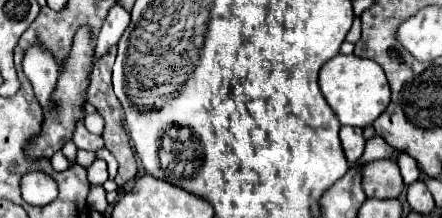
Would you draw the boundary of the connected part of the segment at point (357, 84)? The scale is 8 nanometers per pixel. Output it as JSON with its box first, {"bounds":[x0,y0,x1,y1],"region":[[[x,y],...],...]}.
{"bounds":[320,54,390,126],"region":[[[338,54],[320,68],[320,90],[338,120],[348,126],[370,126],[390,104],[390,86],[384,70],[374,60],[358,58],[354,54]]]}

